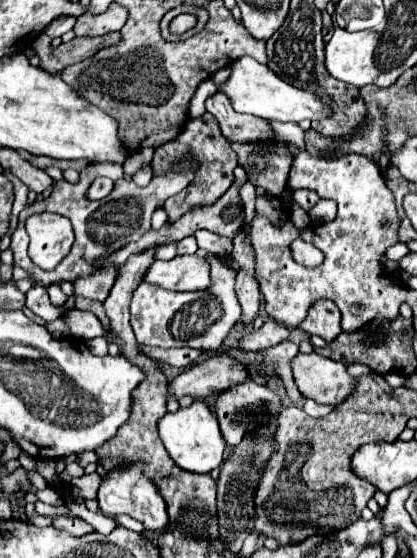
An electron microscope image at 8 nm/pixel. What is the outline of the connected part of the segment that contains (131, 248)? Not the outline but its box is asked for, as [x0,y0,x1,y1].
[95,185,245,267]

